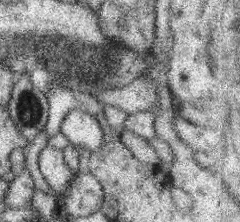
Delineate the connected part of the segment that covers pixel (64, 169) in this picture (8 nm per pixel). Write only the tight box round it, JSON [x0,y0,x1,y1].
[38,146,73,201]

